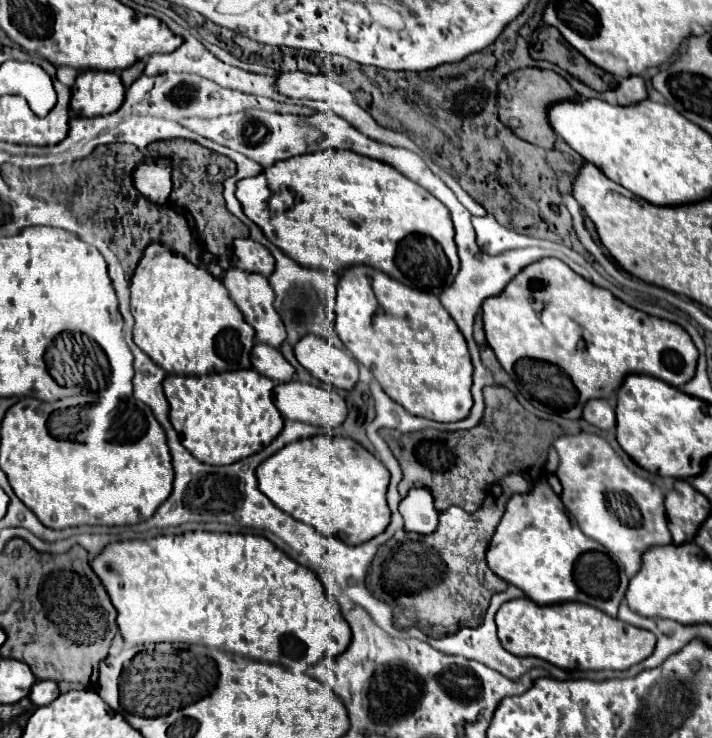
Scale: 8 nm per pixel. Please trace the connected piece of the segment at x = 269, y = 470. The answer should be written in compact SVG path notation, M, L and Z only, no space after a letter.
M320 434L290 442L266 458L258 466L256 476L260 490L280 510L346 544L362 544L384 532L390 522L386 504L390 472L352 438Z

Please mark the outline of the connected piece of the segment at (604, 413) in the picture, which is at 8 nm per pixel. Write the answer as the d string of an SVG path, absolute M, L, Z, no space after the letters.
M588 400L582 418L600 430L610 430L616 424L614 408L610 406L608 400Z

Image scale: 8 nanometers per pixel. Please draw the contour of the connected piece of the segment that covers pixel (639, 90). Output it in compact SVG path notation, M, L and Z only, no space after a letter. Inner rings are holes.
M630 76L630 78L624 78L616 90L616 102L622 104L622 106L628 106L628 104L636 104L640 100L646 98L646 88L644 88L644 80L642 76Z

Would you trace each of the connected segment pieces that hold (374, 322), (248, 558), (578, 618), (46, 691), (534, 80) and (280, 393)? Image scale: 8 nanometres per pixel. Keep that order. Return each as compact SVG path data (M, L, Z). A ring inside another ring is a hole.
M350 266L340 274L336 296L336 332L356 362L370 368L384 392L406 412L436 422L456 422L472 408L472 362L464 336L434 294L412 290L372 266Z
M186 532L180 536L156 536L150 540L122 540L108 544L98 556L90 560L90 566L94 574L102 580L104 588L108 590L108 596L117 610L116 622L120 633L128 644L144 644L144 642L188 642L188 644L204 644L210 648L218 648L224 652L242 654L252 660L260 662L274 662L280 664L292 672L304 672L308 666L316 664L320 658L328 656L340 656L346 646L350 644L350 628L348 622L342 620L340 608L336 602L330 602L324 594L324 586L318 580L318 576L288 558L282 550L278 550L270 540L256 536L256 534L222 534L222 532Z
M522 596L500 606L496 626L498 638L508 652L516 656L536 656L564 670L626 670L648 658L656 646L656 636L650 630L620 622L582 602L540 606Z
M44 680L44 682L36 682L36 684L32 686L28 698L30 698L30 702L32 702L34 706L46 706L46 704L50 704L58 694L60 694L60 692L58 692L56 682Z
M542 68L514 70L498 82L498 100L496 100L498 118L504 126L508 126L522 140L526 140L534 146L540 146L544 150L550 150L556 140L556 134L552 132L552 128L548 124L546 110L554 102L566 100L566 98L576 98L576 92L554 70L542 70Z
M300 380L276 384L274 402L284 418L314 426L336 428L346 418L346 404L336 392Z

